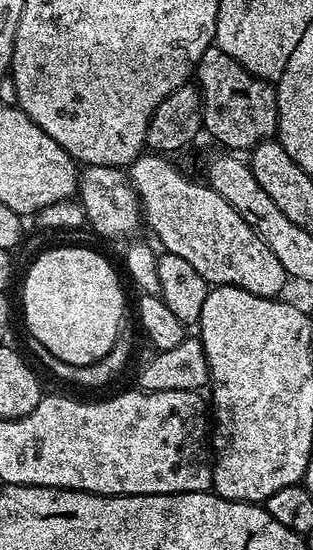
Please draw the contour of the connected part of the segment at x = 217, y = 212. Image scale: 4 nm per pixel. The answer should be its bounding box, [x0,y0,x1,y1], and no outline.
[126,152,288,297]

